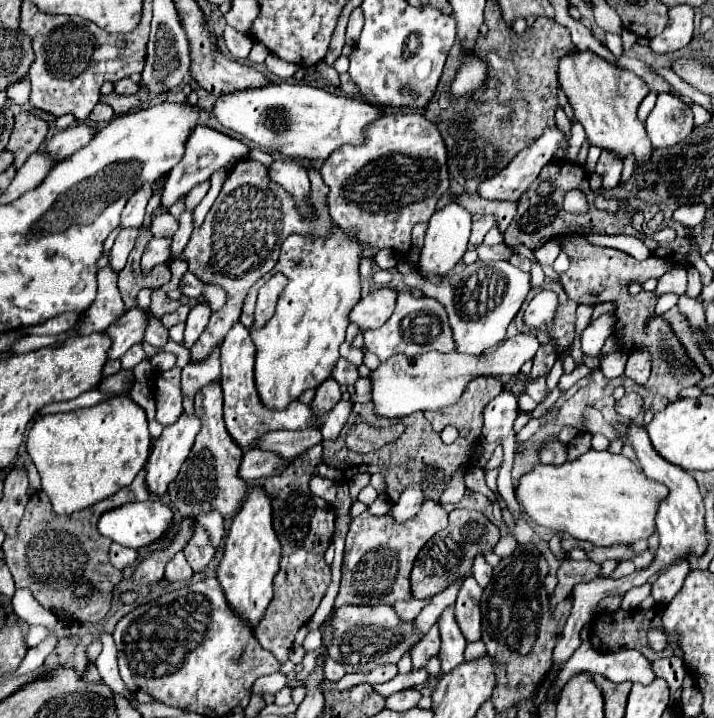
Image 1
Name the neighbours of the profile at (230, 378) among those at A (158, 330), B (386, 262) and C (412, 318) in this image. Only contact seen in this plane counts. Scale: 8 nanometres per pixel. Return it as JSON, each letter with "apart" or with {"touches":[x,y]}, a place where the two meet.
{"A":"apart","B":"apart","C":"apart"}

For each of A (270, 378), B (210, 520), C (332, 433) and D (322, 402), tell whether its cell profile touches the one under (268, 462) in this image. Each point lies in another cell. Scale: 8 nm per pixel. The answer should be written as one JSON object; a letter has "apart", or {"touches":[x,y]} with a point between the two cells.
{"A":"apart","B":"apart","C":"apart","D":"apart"}

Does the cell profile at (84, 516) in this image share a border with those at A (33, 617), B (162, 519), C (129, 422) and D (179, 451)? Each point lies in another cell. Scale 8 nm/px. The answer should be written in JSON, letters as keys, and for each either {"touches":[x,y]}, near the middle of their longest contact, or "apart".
{"A":{"touches":[34,596]},"B":{"touches":[115,508]},"C":{"touches":[92,503]},"D":{"touches":[146,484]}}

